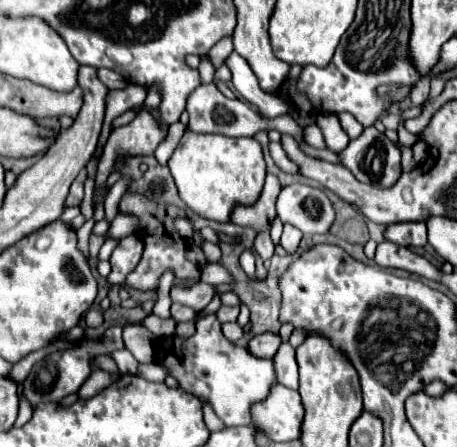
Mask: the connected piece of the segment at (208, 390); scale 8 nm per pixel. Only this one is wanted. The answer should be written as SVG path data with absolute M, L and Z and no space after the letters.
M215 313L199 317L195 327L196 333L188 341L178 339L178 351L174 339L164 339L164 345L158 341L156 363L168 367L170 375L180 381L184 391L206 399L226 427L250 425L252 405L264 401L270 389L278 385L274 361L256 357L246 347L238 347L226 341Z

